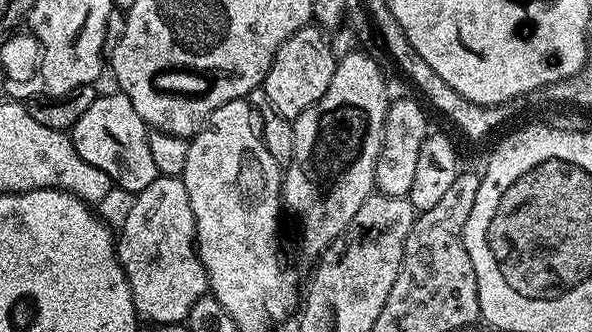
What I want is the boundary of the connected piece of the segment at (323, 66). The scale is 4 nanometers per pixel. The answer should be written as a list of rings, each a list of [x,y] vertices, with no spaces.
[[[307,26],[296,30],[292,38],[282,43],[260,87],[265,92],[270,105],[279,114],[293,118],[304,114],[308,106],[324,98],[324,90],[328,90],[328,82],[332,82],[332,74],[337,65],[336,53],[331,48],[327,33],[321,27]]]

